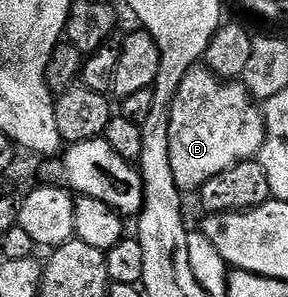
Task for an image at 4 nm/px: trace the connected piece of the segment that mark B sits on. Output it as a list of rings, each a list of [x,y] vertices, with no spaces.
[[[195,68],[188,72],[188,76],[184,76],[174,97],[174,103],[170,105],[172,173],[175,174],[176,184],[182,191],[201,191],[202,185],[212,180],[212,176],[220,176],[220,172],[228,172],[228,168],[241,162],[257,159],[265,139],[266,117],[262,114],[262,106],[241,81],[223,81],[205,68]]]

